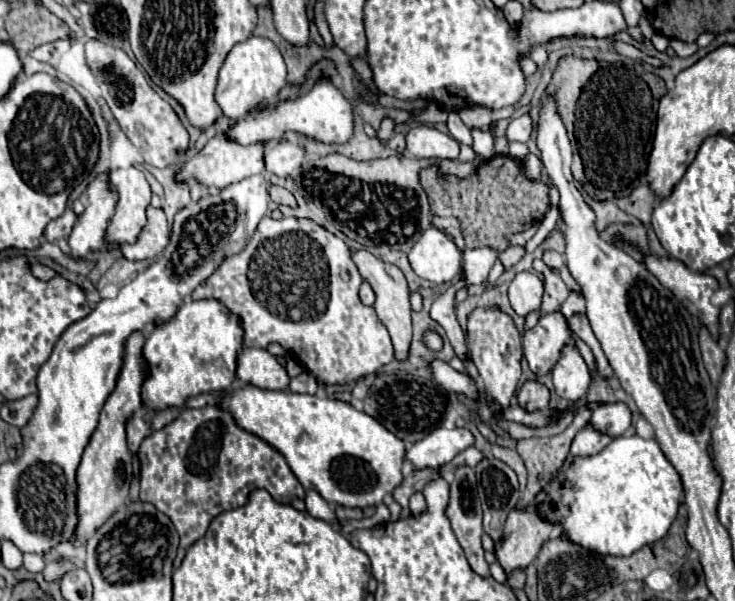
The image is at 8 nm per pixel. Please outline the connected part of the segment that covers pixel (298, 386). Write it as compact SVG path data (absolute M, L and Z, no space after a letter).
M303 371L299 377L291 379L289 389L295 393L309 393L309 395L313 395L317 391L317 387L313 385L313 375L309 375L309 371Z

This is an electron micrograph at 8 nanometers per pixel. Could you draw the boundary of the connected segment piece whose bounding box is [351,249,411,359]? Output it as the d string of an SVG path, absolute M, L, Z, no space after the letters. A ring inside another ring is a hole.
M353 249L351 255L353 255L353 261L355 261L361 277L375 291L373 309L375 309L377 317L381 319L381 323L387 327L389 335L391 335L391 341L393 341L393 347L395 347L395 357L405 359L407 351L409 351L409 343L411 343L411 305L409 305L409 287L407 287L405 275L401 273L399 267L377 259L375 255L371 255L365 249Z

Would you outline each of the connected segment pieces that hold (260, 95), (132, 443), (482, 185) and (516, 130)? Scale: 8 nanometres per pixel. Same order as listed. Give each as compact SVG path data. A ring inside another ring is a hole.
M249 37L229 51L217 77L215 99L221 113L229 119L241 119L247 111L265 105L277 97L281 87L287 83L287 67L279 49L265 37Z
M133 413L131 419L129 419L129 423L125 423L125 433L127 433L129 449L135 453L135 451L139 449L141 441L143 441L147 435L151 435L151 429L149 429L149 425L141 419L139 413Z
M493 155L467 179L441 179L439 167L431 165L421 171L421 185L429 197L433 215L453 215L459 219L469 249L491 247L505 251L509 247L509 235L527 231L539 223L549 209L549 191L539 191L539 181L529 181L519 163L503 163L503 155Z
M525 113L509 123L505 137L507 137L507 141L527 141L531 131L533 131L533 121L531 121L529 113Z

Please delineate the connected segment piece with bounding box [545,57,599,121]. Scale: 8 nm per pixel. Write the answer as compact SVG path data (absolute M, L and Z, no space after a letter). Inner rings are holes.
M563 57L559 61L553 79L545 89L545 95L555 99L561 119L575 119L575 105L583 85L591 79L591 67L599 67L599 63L577 57Z

